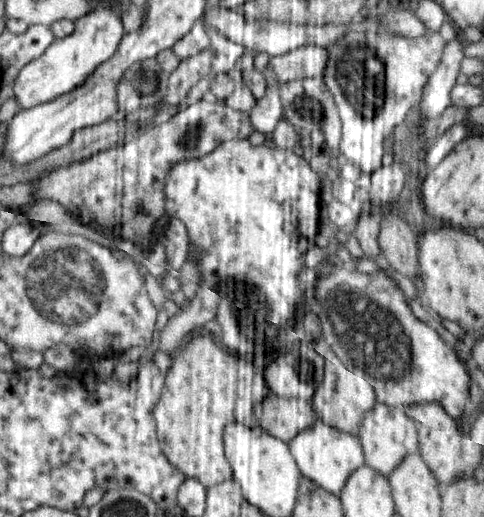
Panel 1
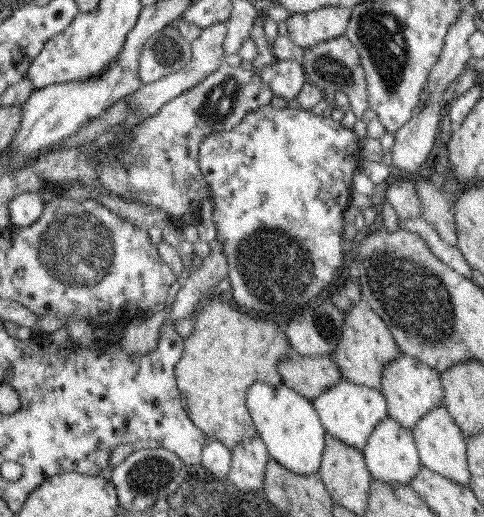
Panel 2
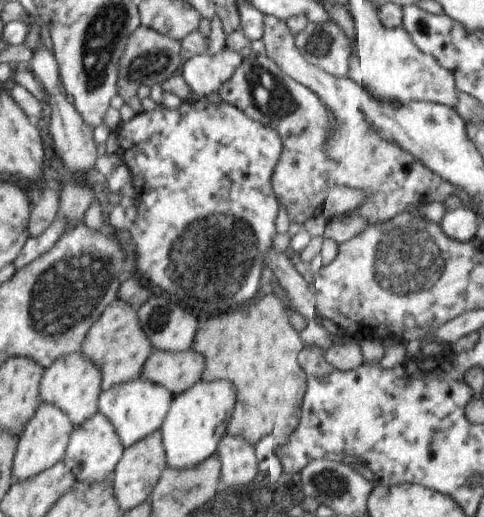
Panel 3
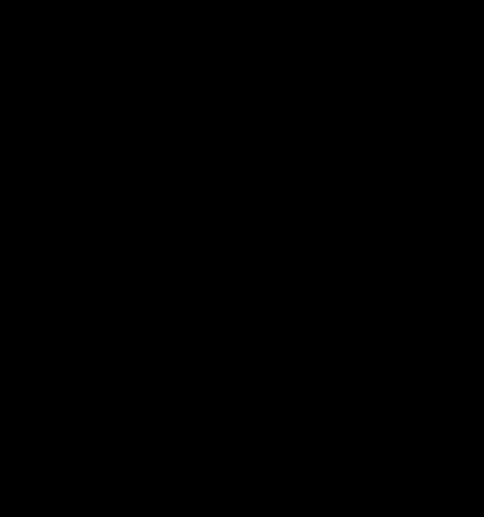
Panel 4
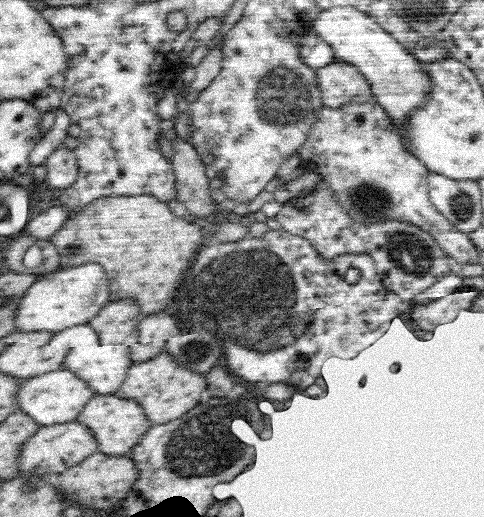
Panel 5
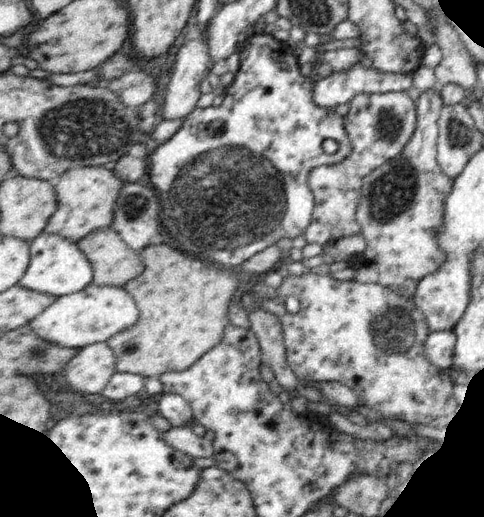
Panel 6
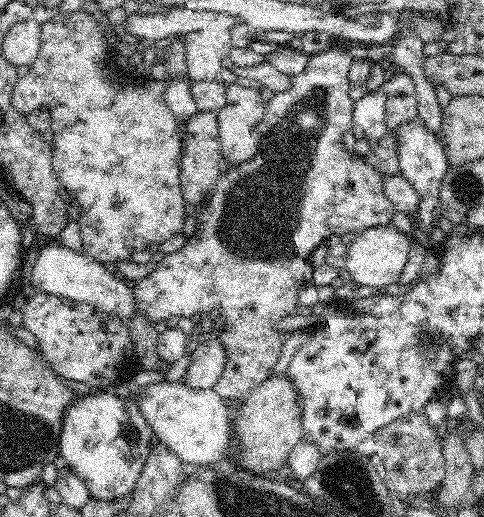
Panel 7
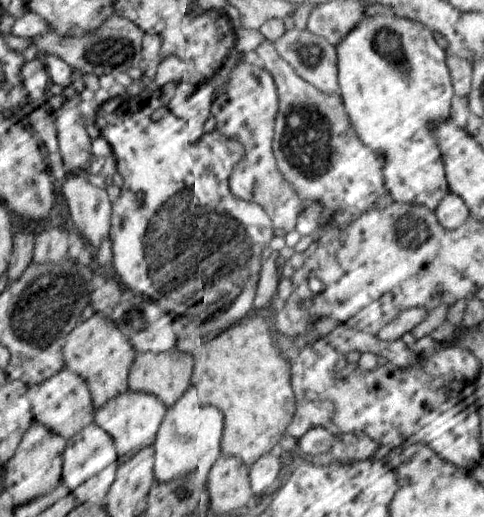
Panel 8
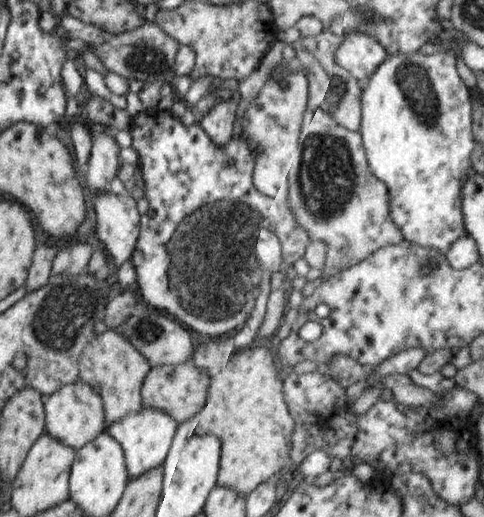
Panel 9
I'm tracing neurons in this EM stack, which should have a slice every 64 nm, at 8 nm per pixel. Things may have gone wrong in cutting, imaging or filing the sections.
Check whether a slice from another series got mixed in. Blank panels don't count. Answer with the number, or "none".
7

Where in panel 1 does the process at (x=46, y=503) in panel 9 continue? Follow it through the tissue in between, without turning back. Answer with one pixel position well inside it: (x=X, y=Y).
(x=415, y=491)

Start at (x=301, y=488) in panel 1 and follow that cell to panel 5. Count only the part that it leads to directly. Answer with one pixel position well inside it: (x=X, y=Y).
(x=24, y=358)

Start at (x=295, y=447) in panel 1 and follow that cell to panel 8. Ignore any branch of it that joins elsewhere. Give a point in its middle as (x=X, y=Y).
(x=133, y=419)

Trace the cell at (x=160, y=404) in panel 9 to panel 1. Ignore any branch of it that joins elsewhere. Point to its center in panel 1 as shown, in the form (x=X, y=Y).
(x=284, y=418)

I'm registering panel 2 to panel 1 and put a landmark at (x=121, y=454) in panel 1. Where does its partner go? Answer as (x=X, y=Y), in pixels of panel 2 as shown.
(x=144, y=414)

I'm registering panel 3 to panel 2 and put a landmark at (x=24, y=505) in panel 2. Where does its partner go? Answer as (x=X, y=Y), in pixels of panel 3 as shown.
(x=457, y=516)

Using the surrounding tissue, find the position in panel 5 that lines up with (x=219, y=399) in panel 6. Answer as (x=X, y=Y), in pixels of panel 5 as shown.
(x=106, y=151)

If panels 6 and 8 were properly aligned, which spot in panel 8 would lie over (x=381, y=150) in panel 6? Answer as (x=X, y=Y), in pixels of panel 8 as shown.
(x=264, y=118)

